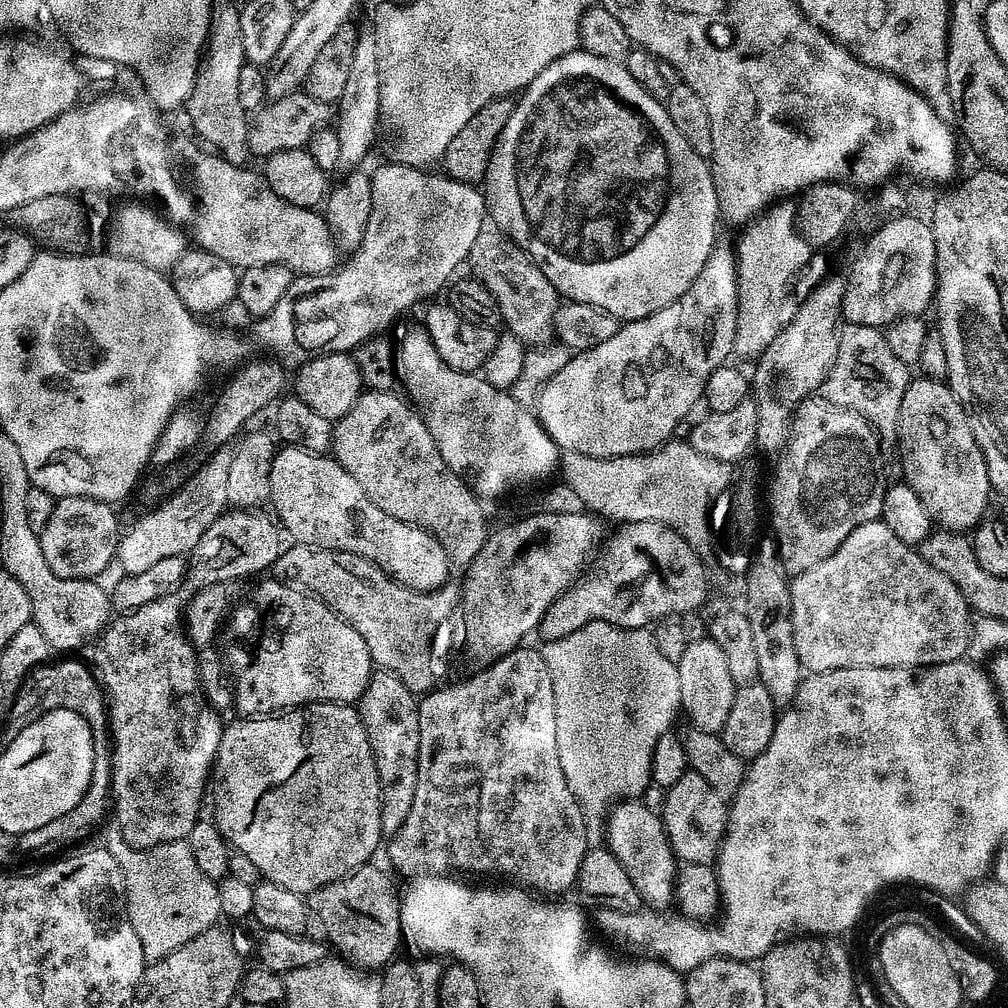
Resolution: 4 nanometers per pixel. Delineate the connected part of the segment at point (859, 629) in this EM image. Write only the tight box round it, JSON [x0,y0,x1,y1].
[791,522,973,673]

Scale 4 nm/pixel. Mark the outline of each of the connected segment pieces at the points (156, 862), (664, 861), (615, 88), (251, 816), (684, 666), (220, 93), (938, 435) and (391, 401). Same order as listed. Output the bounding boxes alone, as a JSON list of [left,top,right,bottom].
[[102,826,221,957],[607,802,678,913],[482,50,720,322],[214,702,380,897],[676,638,735,733],[186,4,249,165],[898,379,994,534],[330,390,490,554]]

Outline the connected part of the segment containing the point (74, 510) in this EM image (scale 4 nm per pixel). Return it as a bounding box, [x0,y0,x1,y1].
[39,496,122,581]

